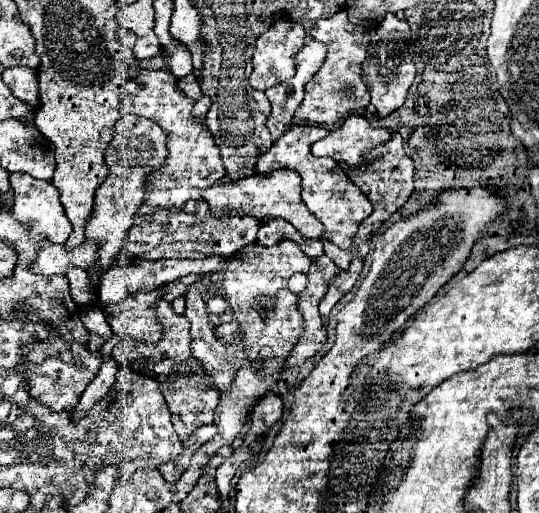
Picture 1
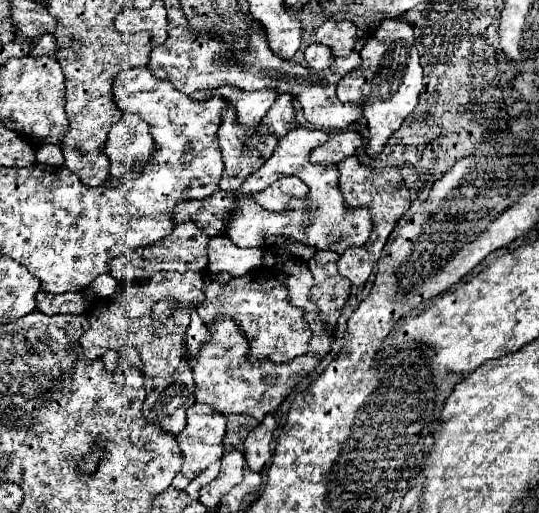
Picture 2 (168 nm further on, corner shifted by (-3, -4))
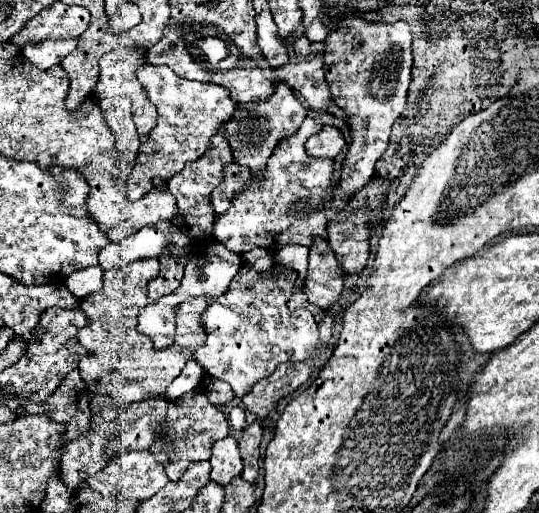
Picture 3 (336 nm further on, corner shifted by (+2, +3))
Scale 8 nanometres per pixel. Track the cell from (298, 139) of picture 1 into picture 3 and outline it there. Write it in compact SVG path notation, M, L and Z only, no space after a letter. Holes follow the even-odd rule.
M308 116L296 134L288 136L274 148L266 170L252 176L242 192L230 200L230 208L214 222L214 236L218 242L236 254L244 254L254 246L276 252L290 242L310 246L316 236L328 238L326 212L322 206L324 196L332 188L334 160L312 158L304 148L306 140L320 130L322 122Z

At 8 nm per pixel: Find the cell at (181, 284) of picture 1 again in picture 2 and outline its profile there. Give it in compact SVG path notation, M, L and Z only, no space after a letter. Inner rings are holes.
M249 273L243 277L231 279L227 285L209 283L205 289L205 305L199 307L199 317L205 323L219 319L221 315L229 315L239 323L245 339L249 341L247 361L275 361L285 363L299 355L305 355L311 341L311 327L305 319L305 311L297 309L287 299L287 289L273 275L267 273Z

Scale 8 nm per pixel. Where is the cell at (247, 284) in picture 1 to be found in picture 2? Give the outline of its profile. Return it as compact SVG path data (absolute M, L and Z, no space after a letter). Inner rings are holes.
M277 259L277 265L273 272L281 269L299 269L297 273L281 273L277 279L289 289L289 295L293 297L293 303L307 313L307 321L313 329L313 339L311 339L311 351L303 357L297 357L293 361L287 361L283 365L275 365L269 361L257 361L257 363L247 363L247 351L249 343L243 337L241 329L229 319L219 319L209 327L209 343L203 345L195 365L193 365L193 379L195 379L195 401L205 403L213 407L215 411L221 411L223 415L249 415L255 417L257 421L263 421L267 413L273 413L281 401L293 391L297 383L301 383L303 377L307 377L321 361L323 357L331 351L333 343L333 331L329 327L323 327L319 323L319 311L315 311L315 303L311 303L311 287L313 287L313 275L307 267L305 261L301 259L291 259L287 263L281 263Z

